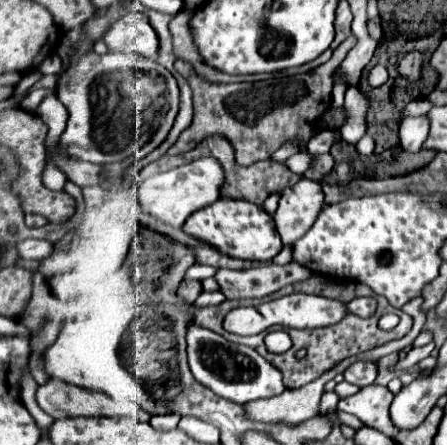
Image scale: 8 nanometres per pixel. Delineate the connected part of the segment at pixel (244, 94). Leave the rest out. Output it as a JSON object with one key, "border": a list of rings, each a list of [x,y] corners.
{"border":[[[350,35],[346,41],[334,49],[334,55],[320,67],[304,75],[256,81],[256,83],[230,83],[230,85],[210,85],[196,77],[192,67],[184,61],[176,61],[174,69],[186,77],[190,73],[188,83],[192,87],[194,99],[194,119],[188,129],[184,129],[178,141],[166,151],[166,155],[180,155],[192,151],[202,139],[208,135],[220,133],[230,139],[236,149],[238,165],[252,165],[256,161],[268,159],[276,149],[280,149],[286,141],[298,139],[300,147],[306,147],[314,135],[312,123],[330,107],[332,93],[332,71],[344,61],[346,53],[356,45],[356,35]]]}

